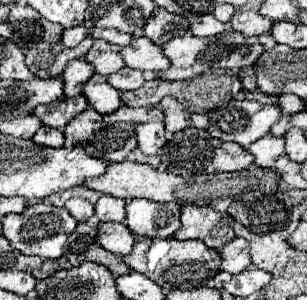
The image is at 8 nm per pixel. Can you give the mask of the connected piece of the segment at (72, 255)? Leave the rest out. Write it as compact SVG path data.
M79 223L77 225L77 229L69 235L69 239L65 243L65 257L69 259L71 265L81 265L85 261L101 263L101 265L109 267L115 277L131 271L119 255L105 251L97 243L97 225L95 223Z

